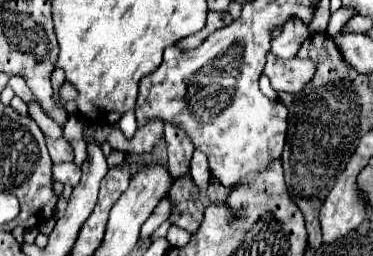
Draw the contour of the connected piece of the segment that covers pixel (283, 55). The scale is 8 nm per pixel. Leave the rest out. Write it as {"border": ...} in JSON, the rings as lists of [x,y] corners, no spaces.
{"border":[[[288,19],[288,25],[284,25],[282,35],[272,41],[272,53],[280,59],[292,59],[304,39],[308,39],[306,25],[300,19]]]}

